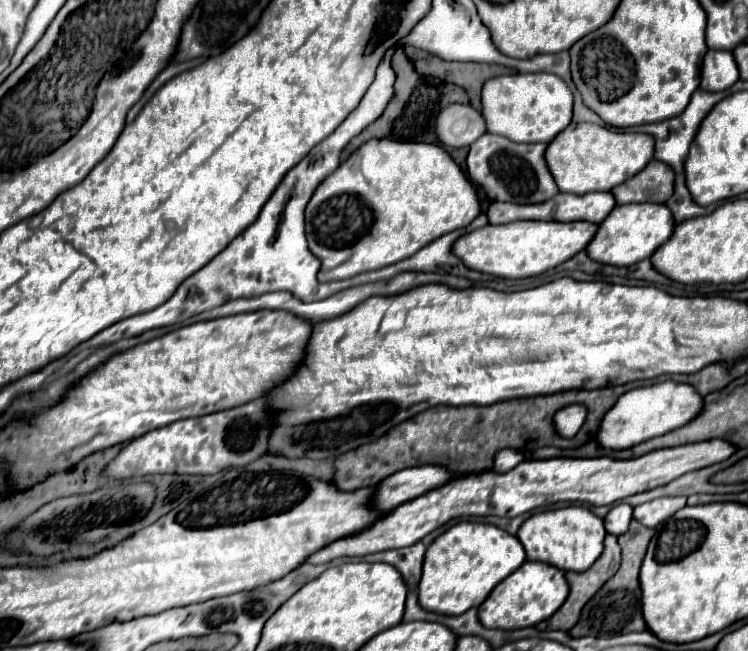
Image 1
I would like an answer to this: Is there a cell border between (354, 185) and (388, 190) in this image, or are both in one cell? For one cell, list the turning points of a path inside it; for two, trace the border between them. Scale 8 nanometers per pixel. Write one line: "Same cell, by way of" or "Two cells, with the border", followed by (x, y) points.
Same cell, by way of (372, 199)

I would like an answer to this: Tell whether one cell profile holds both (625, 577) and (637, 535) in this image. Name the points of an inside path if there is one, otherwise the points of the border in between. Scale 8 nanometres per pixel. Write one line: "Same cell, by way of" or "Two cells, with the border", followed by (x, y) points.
Same cell, by way of (628, 556)

